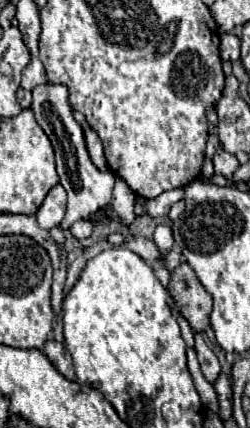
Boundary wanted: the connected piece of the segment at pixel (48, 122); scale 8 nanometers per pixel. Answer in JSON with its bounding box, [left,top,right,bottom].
[31,85,115,229]

